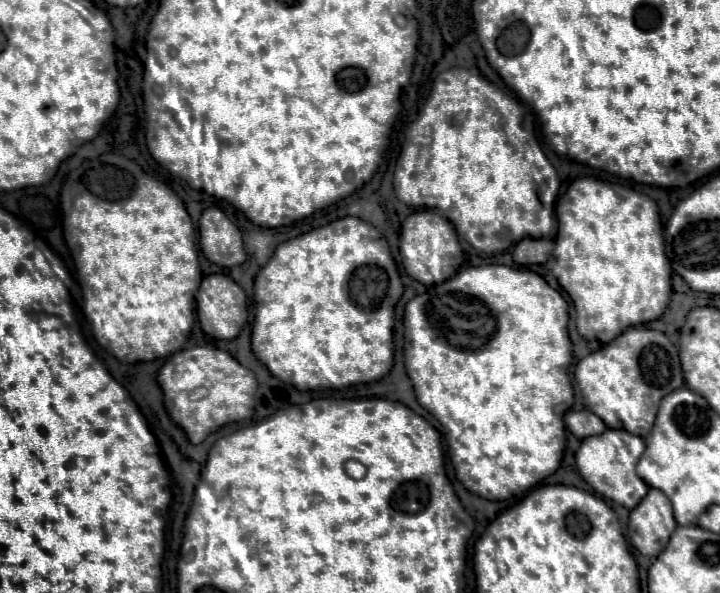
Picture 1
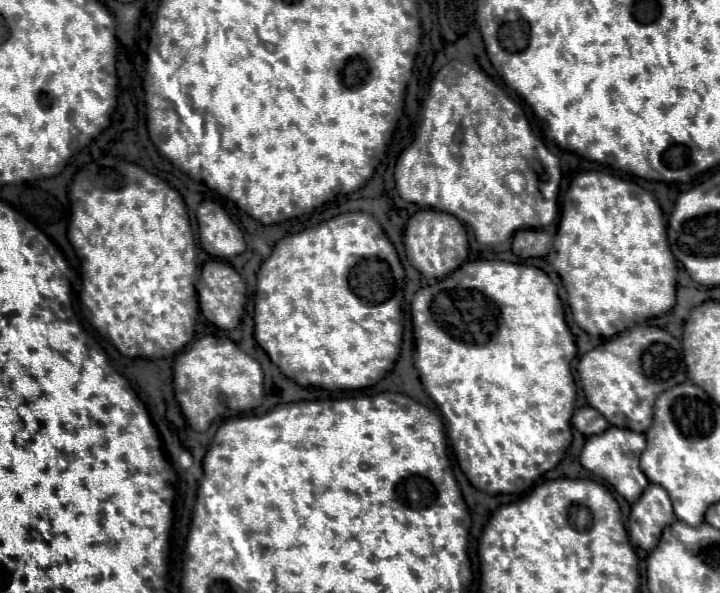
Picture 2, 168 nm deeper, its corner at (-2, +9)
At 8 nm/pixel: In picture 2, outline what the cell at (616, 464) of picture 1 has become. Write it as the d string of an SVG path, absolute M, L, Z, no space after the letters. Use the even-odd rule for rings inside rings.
M608 427L604 433L586 437L586 445L580 453L580 463L584 469L588 469L596 477L600 477L608 485L612 485L628 503L634 503L634 501L638 501L640 493L648 485L648 479L644 477L644 473L638 467L638 459L640 459L640 453L644 451L644 445L646 445L646 441L644 441L642 433L622 429L622 427Z

